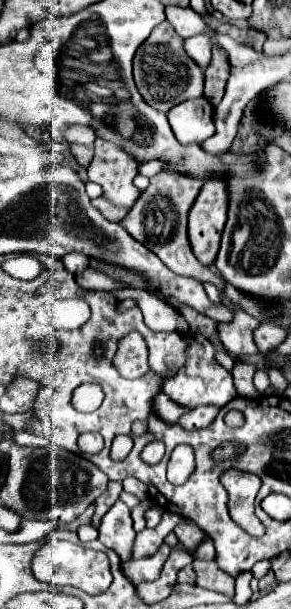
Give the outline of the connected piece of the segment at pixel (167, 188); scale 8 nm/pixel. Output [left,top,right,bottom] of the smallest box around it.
[120,170,224,290]

